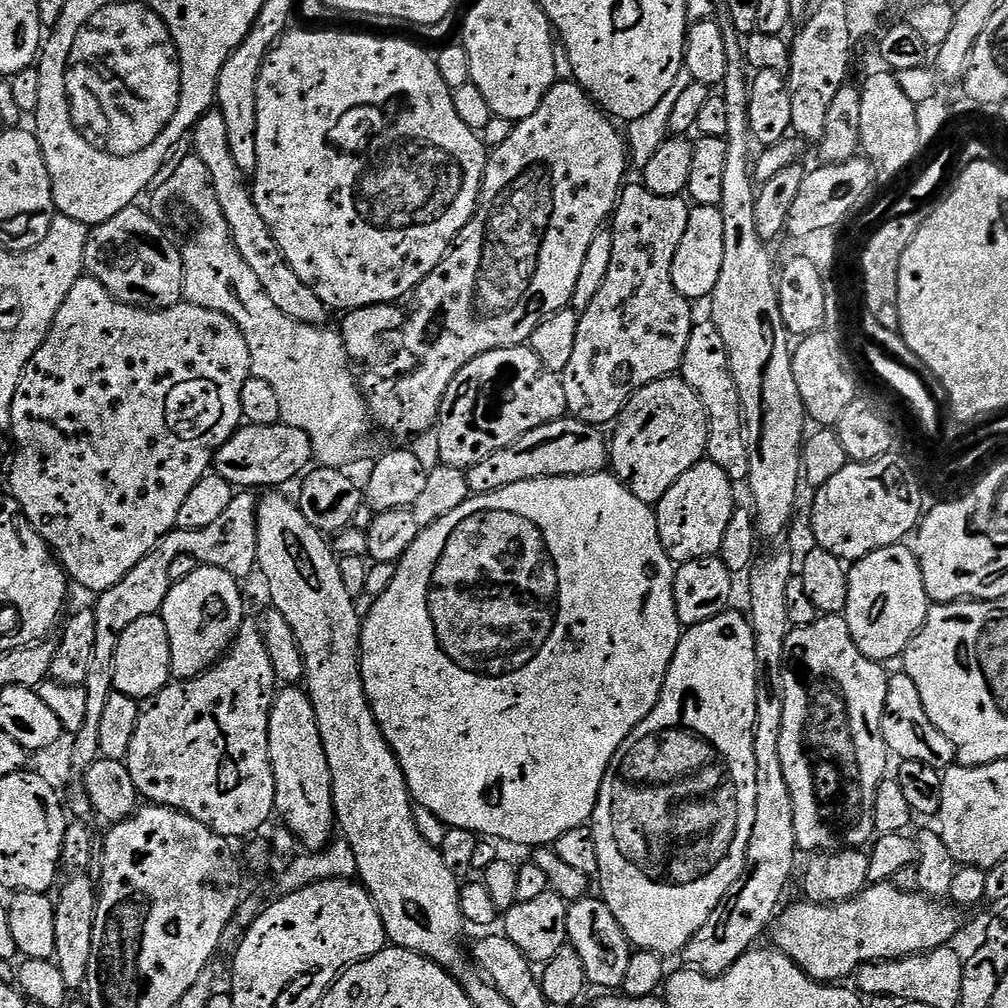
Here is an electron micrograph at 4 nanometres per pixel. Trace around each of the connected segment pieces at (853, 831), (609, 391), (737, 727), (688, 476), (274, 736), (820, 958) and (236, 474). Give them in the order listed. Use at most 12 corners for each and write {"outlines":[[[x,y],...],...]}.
{"outlines":[[[840,614],[786,638],[801,853],[863,849],[889,678]],[[640,182],[580,312],[568,412],[619,421],[679,373],[694,323],[674,254],[692,213]],[[684,628],[590,827],[671,958],[748,862],[756,639]],[[697,462],[655,505],[677,565],[715,556],[734,481]],[[303,687],[268,723],[275,815],[305,849],[338,828],[330,762]],[[890,882],[799,903],[771,943],[811,980],[943,948],[951,903]],[[283,422],[245,423],[214,472],[240,490],[276,490],[313,460]]]}

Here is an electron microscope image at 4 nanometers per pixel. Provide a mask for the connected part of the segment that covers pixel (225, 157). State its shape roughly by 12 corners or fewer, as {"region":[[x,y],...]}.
{"region":[[210,110],[190,133],[246,266],[270,302],[315,328],[330,309],[294,274]]}

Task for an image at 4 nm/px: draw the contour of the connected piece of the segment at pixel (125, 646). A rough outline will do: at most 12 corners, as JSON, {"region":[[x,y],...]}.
{"region":[[163,615],[118,638],[113,689],[149,700],[173,679]]}

